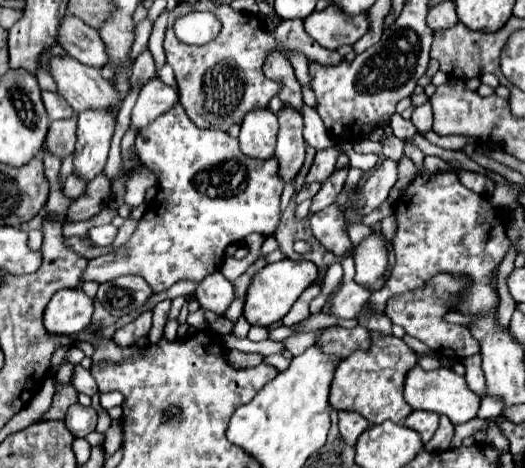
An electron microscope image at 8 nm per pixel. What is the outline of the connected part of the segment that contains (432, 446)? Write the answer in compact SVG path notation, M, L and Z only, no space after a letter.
M445 416L439 418L439 428L435 432L435 436L425 444L425 450L447 450L449 444L451 444L451 438L453 438L453 424L451 420L447 420Z

